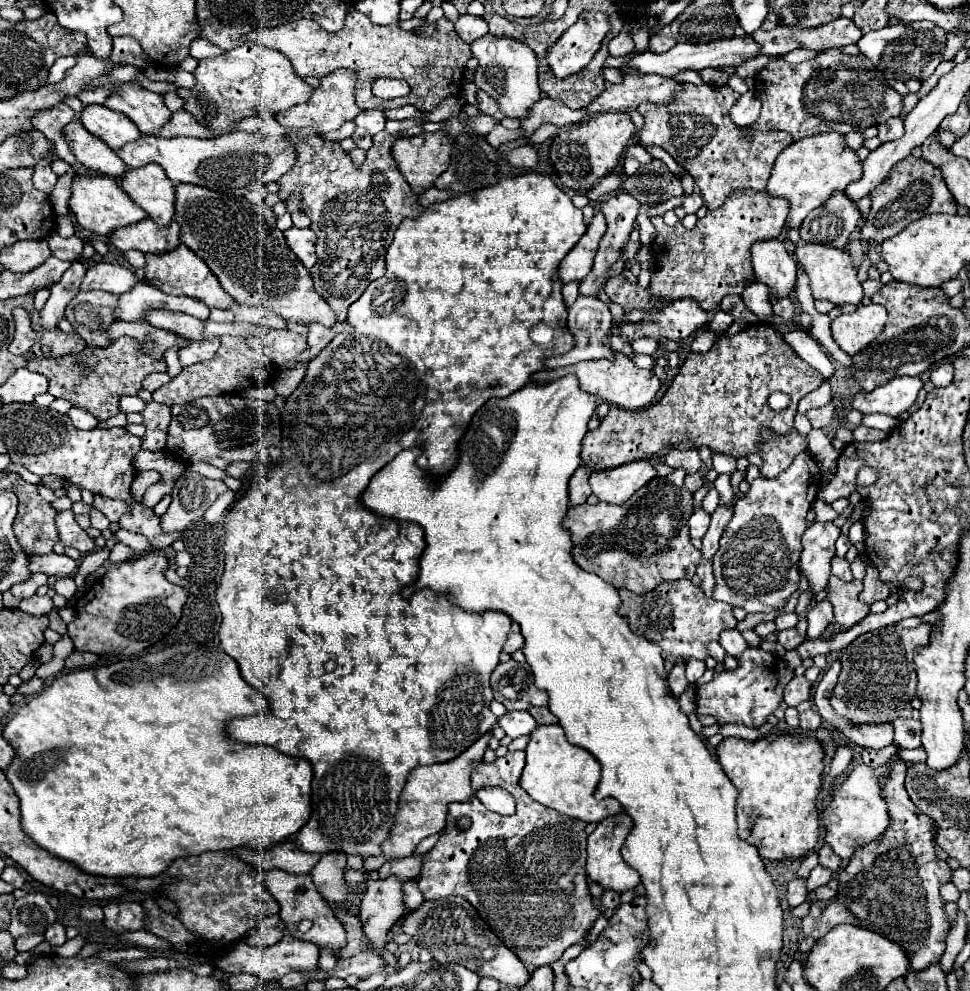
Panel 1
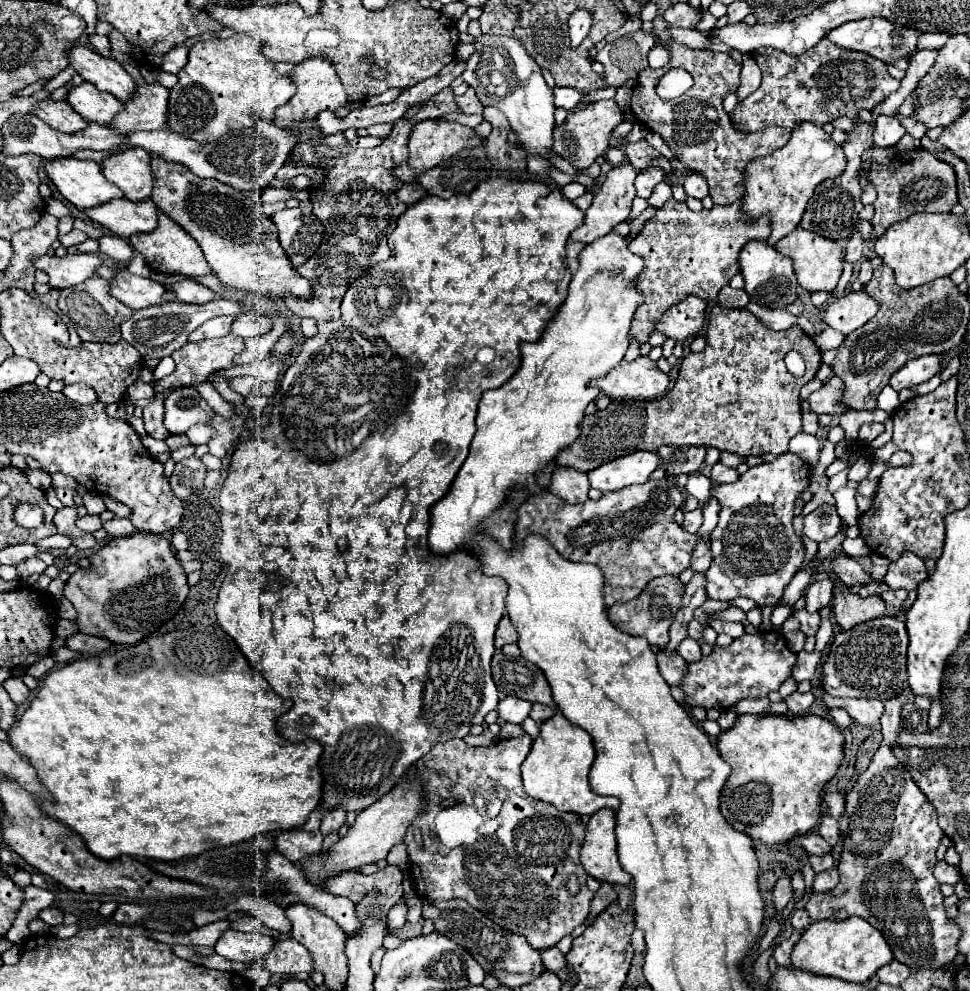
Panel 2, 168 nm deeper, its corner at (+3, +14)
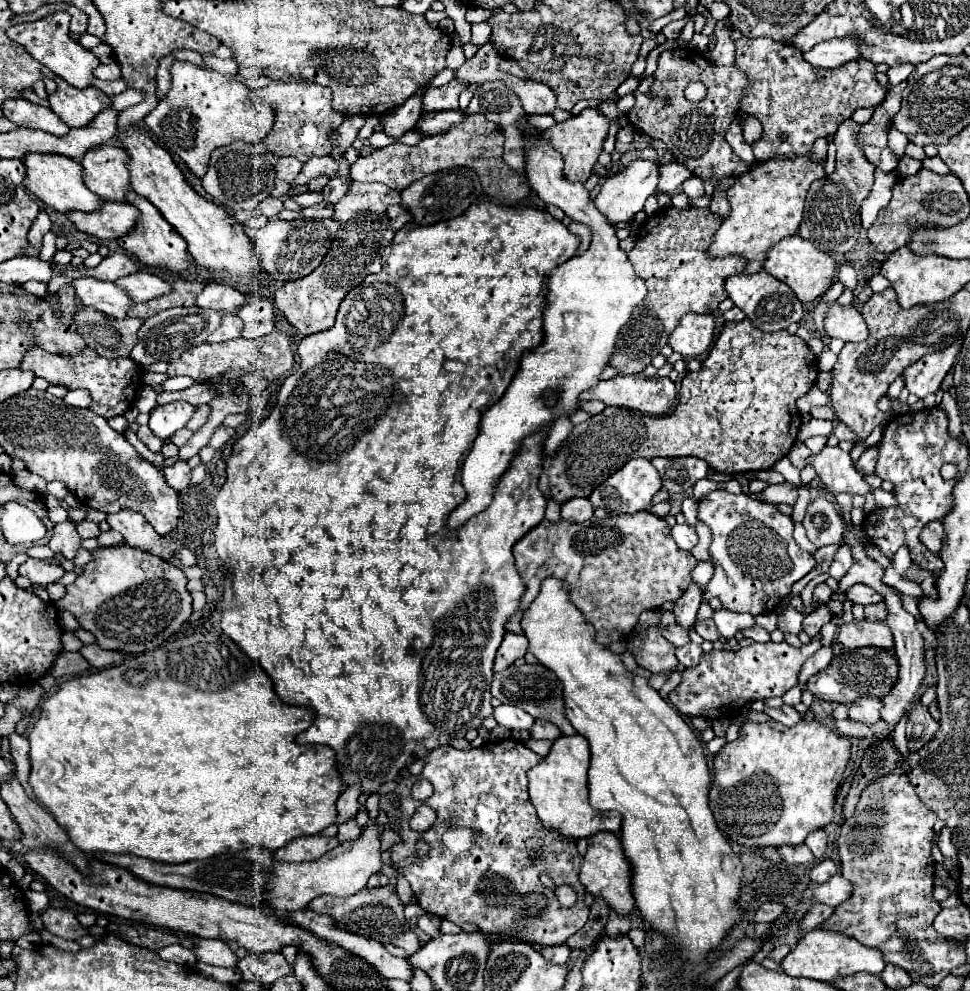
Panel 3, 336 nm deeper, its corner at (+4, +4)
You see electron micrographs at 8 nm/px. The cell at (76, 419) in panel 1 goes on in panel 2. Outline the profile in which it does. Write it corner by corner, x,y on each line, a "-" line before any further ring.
75,383
75,385
65,385
63,387
63,395
67,395
71,401
77,401
81,405
85,403
95,403
97,395
93,391
93,387
85,385
85,383

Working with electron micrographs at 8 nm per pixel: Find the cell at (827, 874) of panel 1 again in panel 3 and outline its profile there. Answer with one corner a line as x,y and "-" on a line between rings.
822,859
820,863
816,863
810,869
810,879
816,881
816,883
826,883
836,873
838,873
838,867
834,865
834,861
832,859

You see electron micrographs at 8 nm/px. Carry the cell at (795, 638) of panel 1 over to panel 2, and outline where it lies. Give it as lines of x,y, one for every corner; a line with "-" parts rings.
801,609
801,611
795,611
793,617
801,621
801,631
803,631
805,635
815,635
815,633
817,633
819,621
821,621
819,613
809,613
807,609

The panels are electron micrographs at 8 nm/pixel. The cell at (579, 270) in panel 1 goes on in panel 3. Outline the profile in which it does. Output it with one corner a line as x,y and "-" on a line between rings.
636,159
630,167
608,177
598,193
596,207
610,217
610,223
632,221
638,211
642,211
644,201
656,191
658,185
658,165

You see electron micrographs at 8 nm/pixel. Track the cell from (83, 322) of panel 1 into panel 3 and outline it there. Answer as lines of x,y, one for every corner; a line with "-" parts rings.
80,305
72,319
78,325
78,333
86,345
108,359
128,357
136,343
136,333
144,323
136,317
112,319
108,315
102,315
102,311
86,305

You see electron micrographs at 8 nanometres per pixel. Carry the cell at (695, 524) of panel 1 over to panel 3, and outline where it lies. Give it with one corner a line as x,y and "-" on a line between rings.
674,525
672,527
672,537
680,549
692,551
692,547
698,543
698,535
690,525

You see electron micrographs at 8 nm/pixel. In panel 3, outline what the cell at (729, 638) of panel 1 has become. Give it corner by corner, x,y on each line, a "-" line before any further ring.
702,621
702,623
696,623
696,633
702,635
706,641
718,641
718,639
720,639
720,633
718,633
714,621

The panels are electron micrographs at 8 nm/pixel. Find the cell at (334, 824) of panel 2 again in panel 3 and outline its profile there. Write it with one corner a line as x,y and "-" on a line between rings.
356,785
342,791
342,795
336,801
336,811
338,811
336,825
346,823
346,821
356,817
356,813
358,813
358,797
360,797
360,787
356,787

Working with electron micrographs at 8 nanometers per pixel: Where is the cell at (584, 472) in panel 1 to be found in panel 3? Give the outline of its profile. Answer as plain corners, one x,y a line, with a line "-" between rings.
574,497
574,499
568,499
564,505
562,505
562,519
566,521
574,521
574,523
582,523
582,521
588,521
594,513
594,507
588,499
582,499
582,497

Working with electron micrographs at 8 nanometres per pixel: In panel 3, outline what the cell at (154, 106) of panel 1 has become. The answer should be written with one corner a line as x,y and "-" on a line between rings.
54,13
50,17
44,17
40,21
34,21
34,23
22,23
22,25
14,25
6,31
6,35
24,45
34,59
38,59
44,67
48,67
54,75
62,77
64,81
68,81
70,85
78,87
78,89
84,89
84,87
92,87
92,81
96,79
94,77
94,69
98,67
98,59
88,51
84,49
82,45
78,45
72,37
70,37
70,31
68,31
68,23
70,23
70,15
68,13

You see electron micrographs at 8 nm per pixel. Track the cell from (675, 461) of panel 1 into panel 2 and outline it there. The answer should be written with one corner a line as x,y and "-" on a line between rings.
659,447
657,455
661,457
661,465
665,467
667,475
691,475
699,471
705,459
705,449
703,447

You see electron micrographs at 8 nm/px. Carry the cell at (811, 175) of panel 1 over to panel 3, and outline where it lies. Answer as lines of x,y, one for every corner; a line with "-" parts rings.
810,153
796,155
794,159
770,159
768,163
760,163
752,171
740,175
728,189
730,215
716,231
708,255
746,257
748,265
744,273
758,273
770,247
774,247
782,237
798,233
808,189
812,181
824,177
824,161
814,161

